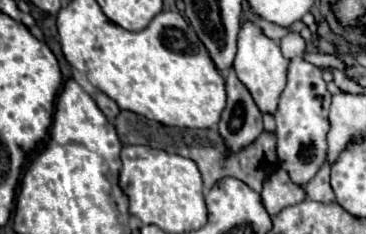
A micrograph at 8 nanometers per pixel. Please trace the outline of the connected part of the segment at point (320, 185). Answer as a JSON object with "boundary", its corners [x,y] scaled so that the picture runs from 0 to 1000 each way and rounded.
{"boundary":[[[888,697],[888,714],[877,714],[877,731],[866,739],[866,765],[855,765],[855,782],[844,782],[844,799],[833,816],[839,816],[844,850],[872,859],[872,868],[915,859],[915,825],[899,782],[899,697]]]}

